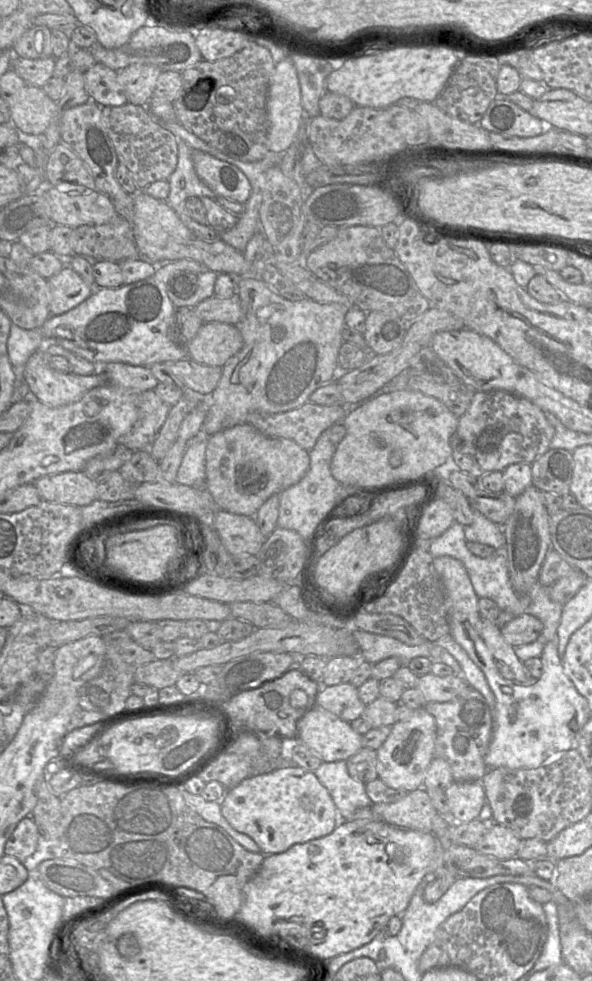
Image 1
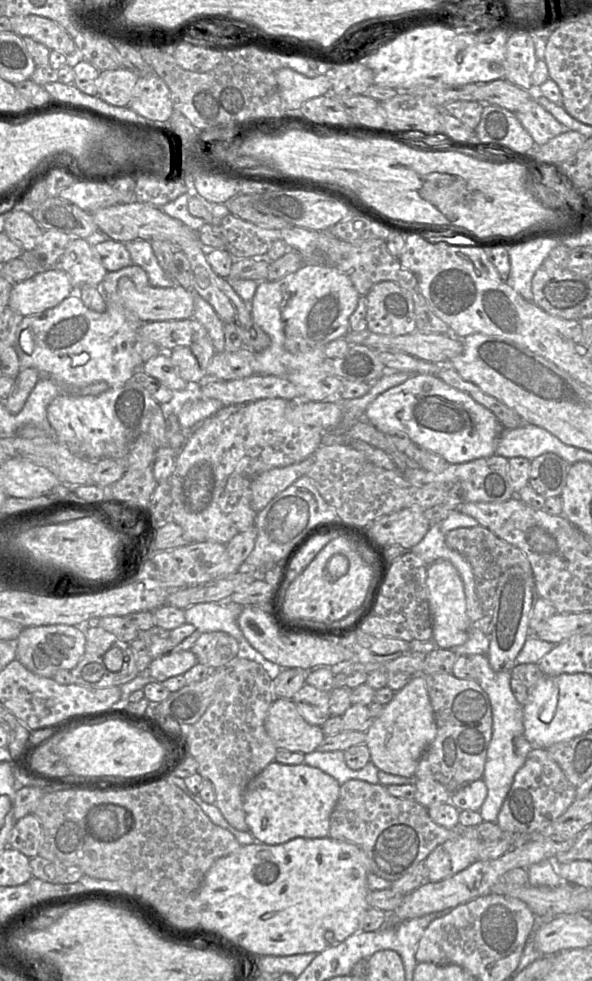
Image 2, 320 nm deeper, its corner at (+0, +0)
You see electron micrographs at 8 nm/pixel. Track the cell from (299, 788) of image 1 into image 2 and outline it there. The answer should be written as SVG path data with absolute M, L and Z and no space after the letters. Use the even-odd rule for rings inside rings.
M271 762L248 784L243 809L250 833L262 844L278 845L294 838L325 838L329 836L330 816L337 804L340 784L318 768L304 763L285 765Z

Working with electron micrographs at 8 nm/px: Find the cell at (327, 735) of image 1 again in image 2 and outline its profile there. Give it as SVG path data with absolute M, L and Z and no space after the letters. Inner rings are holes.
M275 698L265 718L265 729L277 749L303 754L317 750L325 735L320 726L308 723L292 699Z

